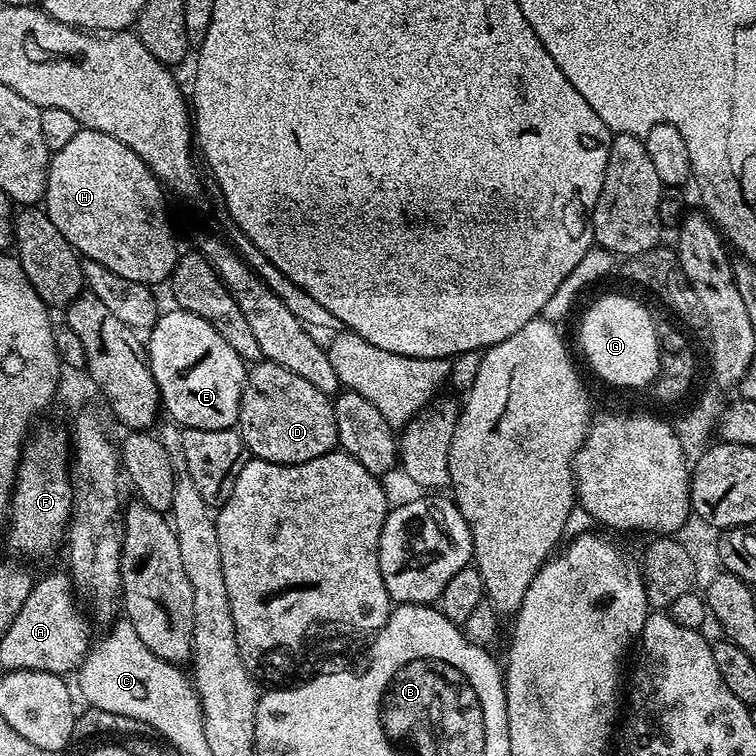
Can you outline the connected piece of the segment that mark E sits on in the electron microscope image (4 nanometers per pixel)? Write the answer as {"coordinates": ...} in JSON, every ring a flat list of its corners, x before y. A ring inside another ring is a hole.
{"coordinates":[[171,310,165,314,157,315,146,336,146,355,148,365,156,379,160,391,160,402,165,413,169,412,171,419,184,428,197,428,198,430,222,430,233,427,240,419,240,399,244,393,246,379,246,362,206,322,206,318,198,318,198,314,190,314,183,310]]}

